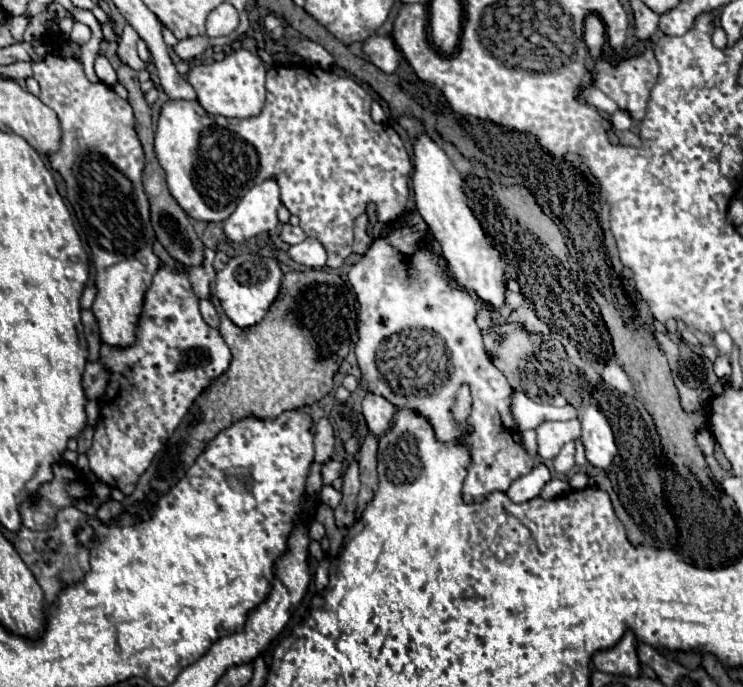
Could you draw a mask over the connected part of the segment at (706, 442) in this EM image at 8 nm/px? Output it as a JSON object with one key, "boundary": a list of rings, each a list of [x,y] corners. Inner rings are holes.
{"boundary":[[[705,425],[704,428],[697,433],[696,440],[705,455],[713,454],[716,442],[709,427]]]}

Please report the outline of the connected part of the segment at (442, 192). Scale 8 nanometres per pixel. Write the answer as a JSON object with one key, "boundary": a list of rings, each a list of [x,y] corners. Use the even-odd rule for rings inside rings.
{"boundary":[[[419,132],[413,142],[413,192],[415,204],[423,220],[429,224],[431,234],[437,238],[443,250],[443,258],[449,262],[449,268],[457,282],[473,290],[481,300],[489,302],[493,308],[501,308],[505,304],[505,284],[503,272],[505,262],[501,254],[487,240],[479,220],[473,216],[465,202],[463,194],[463,178],[451,164],[445,150],[425,132]]]}

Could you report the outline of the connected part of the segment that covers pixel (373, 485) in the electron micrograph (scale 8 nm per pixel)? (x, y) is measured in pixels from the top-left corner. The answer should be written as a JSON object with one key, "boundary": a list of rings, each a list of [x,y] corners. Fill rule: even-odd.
{"boundary":[[[369,432],[361,444],[361,450],[357,454],[359,470],[361,470],[361,490],[357,496],[357,516],[361,516],[365,504],[373,498],[377,490],[377,436]]]}

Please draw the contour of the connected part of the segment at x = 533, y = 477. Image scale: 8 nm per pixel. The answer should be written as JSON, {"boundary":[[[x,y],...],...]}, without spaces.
{"boundary":[[[537,464],[529,474],[517,478],[509,490],[507,490],[507,496],[513,500],[513,502],[527,502],[531,498],[537,498],[543,490],[543,486],[551,480],[549,476],[549,470],[545,464]]]}

